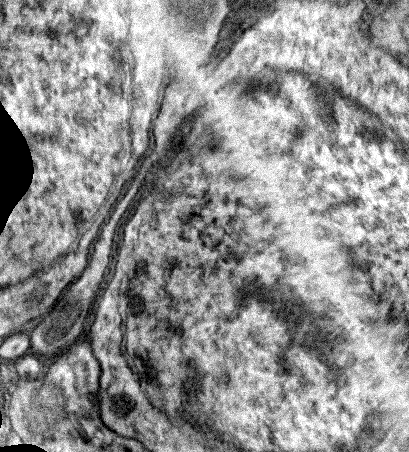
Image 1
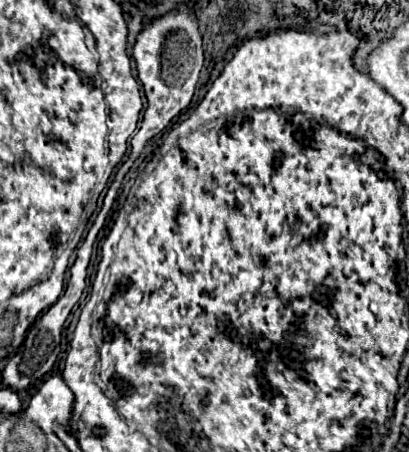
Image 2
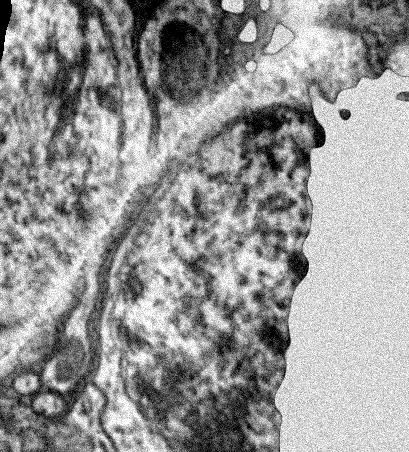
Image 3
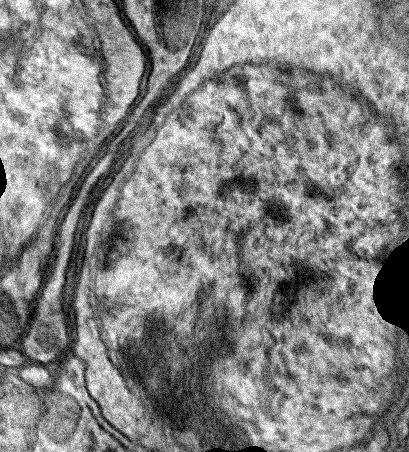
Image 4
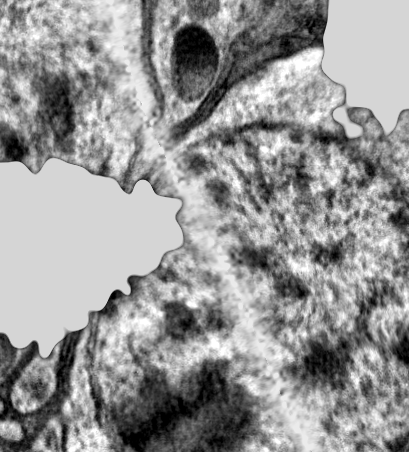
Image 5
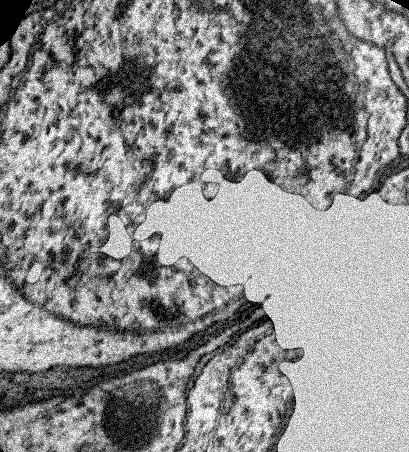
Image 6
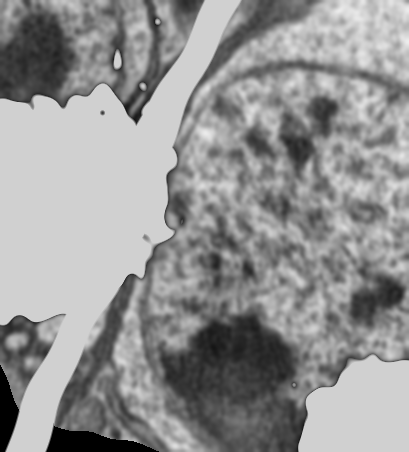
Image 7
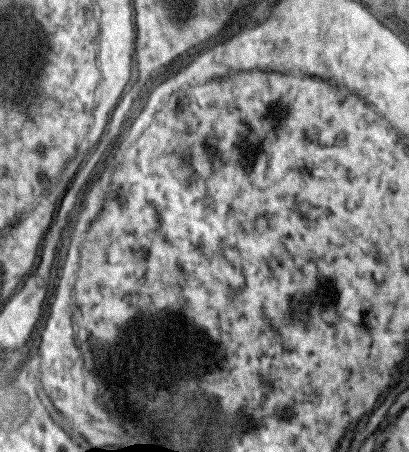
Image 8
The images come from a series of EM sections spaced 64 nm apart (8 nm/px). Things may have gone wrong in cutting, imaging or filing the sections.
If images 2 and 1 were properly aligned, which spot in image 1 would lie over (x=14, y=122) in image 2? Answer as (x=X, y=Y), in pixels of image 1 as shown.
(x=48, y=92)

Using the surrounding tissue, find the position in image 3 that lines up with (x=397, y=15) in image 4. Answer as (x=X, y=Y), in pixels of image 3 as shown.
(x=401, y=56)

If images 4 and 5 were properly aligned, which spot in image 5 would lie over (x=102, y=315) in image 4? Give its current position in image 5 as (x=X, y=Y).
(x=99, y=365)

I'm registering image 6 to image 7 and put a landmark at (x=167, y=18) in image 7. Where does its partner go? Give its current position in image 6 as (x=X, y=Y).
(x=172, y=406)

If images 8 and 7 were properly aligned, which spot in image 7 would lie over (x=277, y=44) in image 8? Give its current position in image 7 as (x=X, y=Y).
(x=322, y=40)

